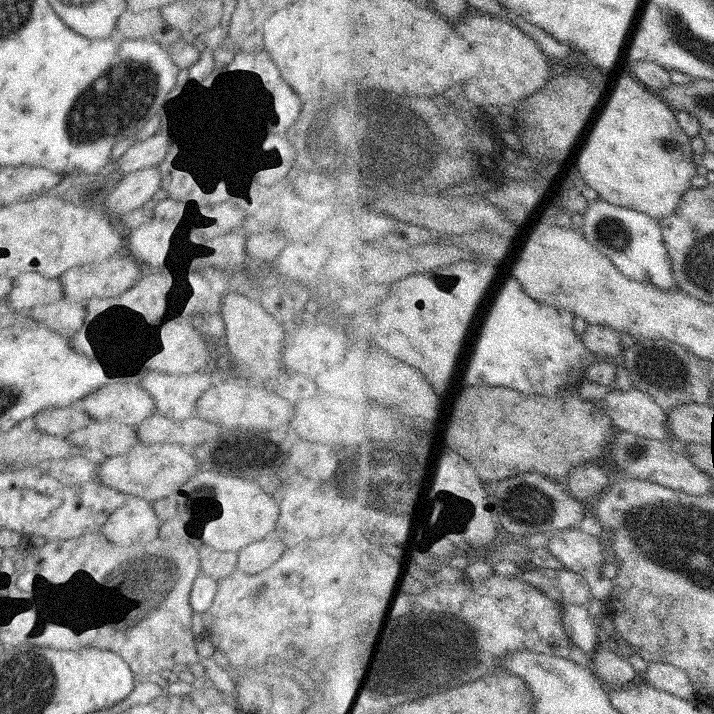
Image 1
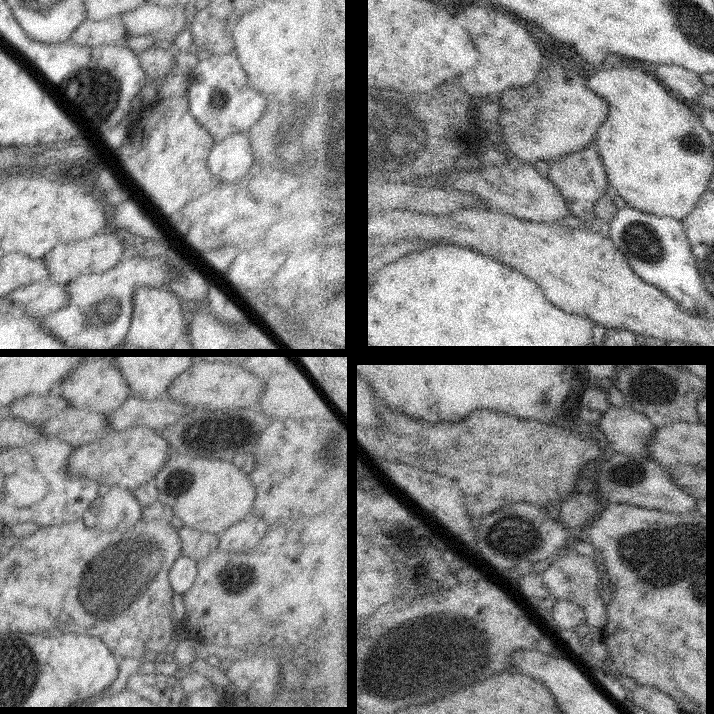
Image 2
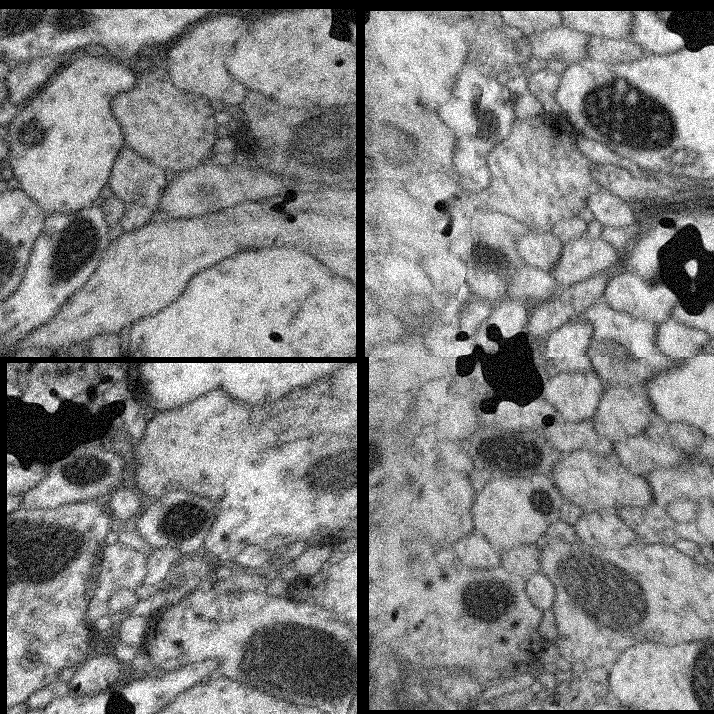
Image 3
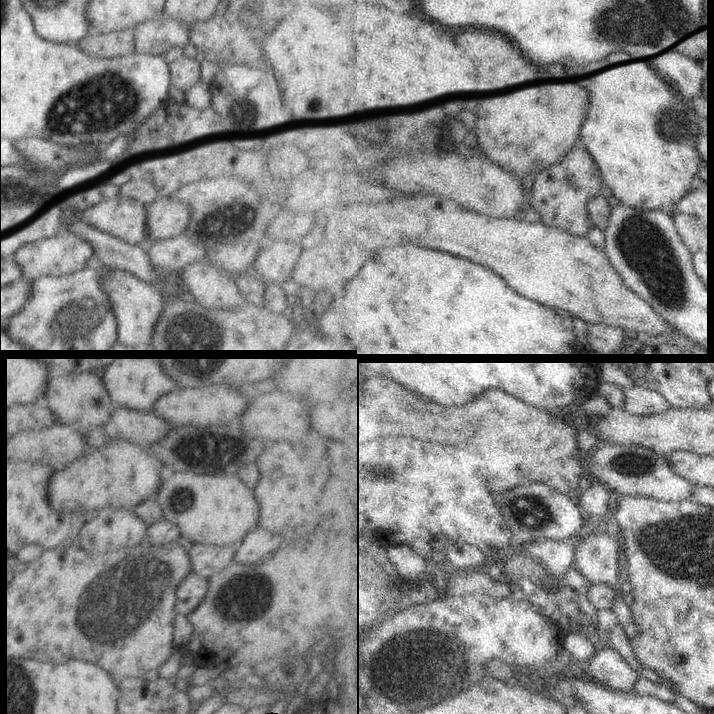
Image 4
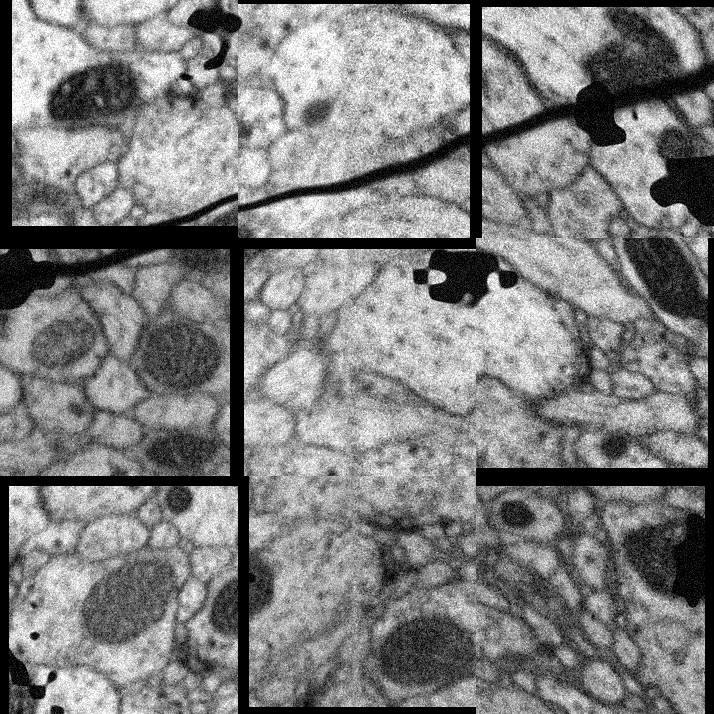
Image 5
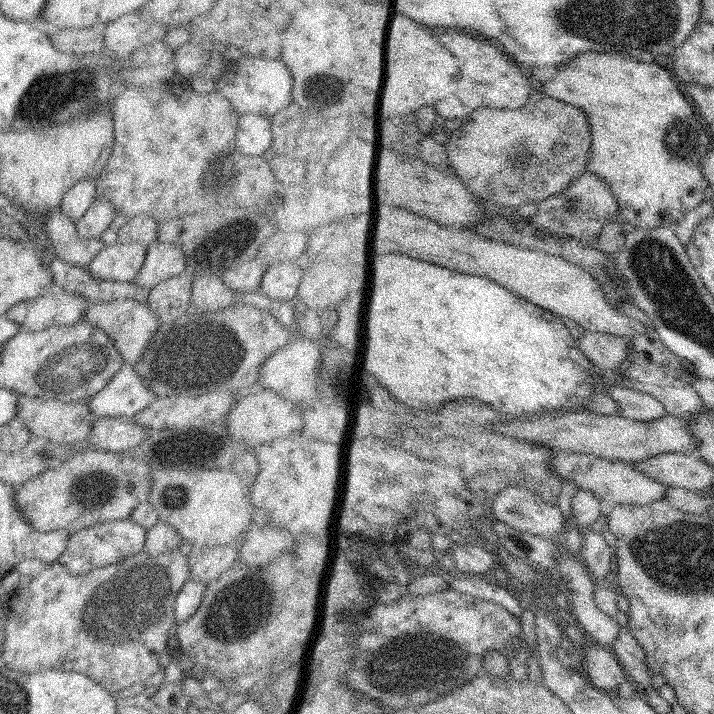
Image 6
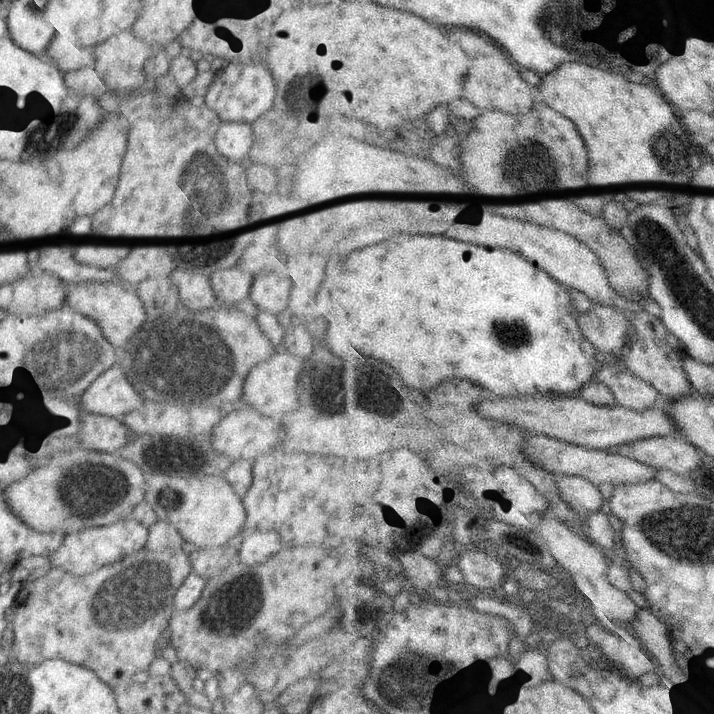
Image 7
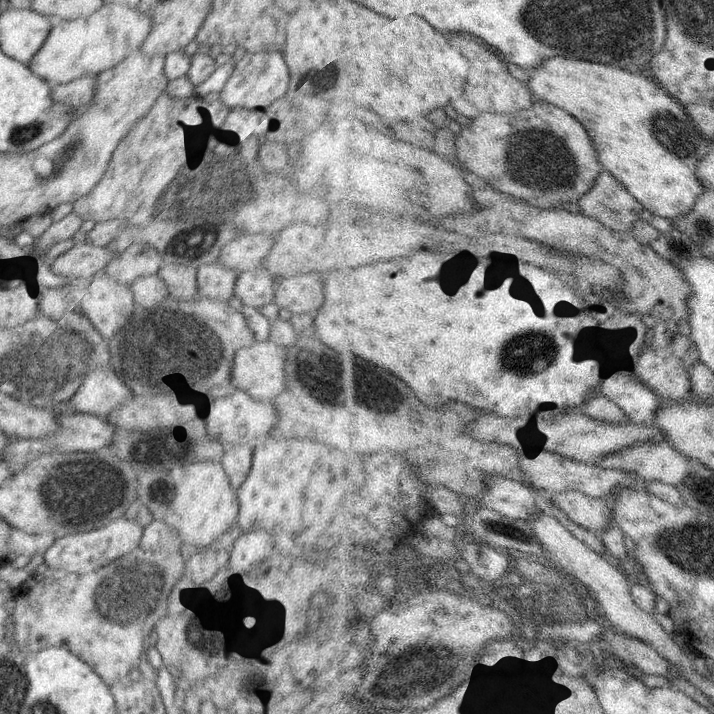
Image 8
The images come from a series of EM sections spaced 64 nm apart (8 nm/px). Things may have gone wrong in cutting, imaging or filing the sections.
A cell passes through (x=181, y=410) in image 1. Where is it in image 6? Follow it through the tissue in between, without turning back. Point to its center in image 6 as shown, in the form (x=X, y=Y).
(x=124, y=396)

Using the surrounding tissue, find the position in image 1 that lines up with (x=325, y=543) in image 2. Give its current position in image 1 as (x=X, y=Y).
(x=340, y=566)

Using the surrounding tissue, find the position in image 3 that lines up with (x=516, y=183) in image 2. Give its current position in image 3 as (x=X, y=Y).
(x=197, y=181)

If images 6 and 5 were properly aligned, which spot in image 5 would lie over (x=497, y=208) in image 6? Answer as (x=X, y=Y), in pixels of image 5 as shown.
(x=522, y=200)

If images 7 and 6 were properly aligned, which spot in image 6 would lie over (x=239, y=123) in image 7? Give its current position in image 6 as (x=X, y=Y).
(x=256, y=114)

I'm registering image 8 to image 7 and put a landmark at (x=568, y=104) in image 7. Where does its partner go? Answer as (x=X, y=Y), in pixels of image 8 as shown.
(x=564, y=97)

